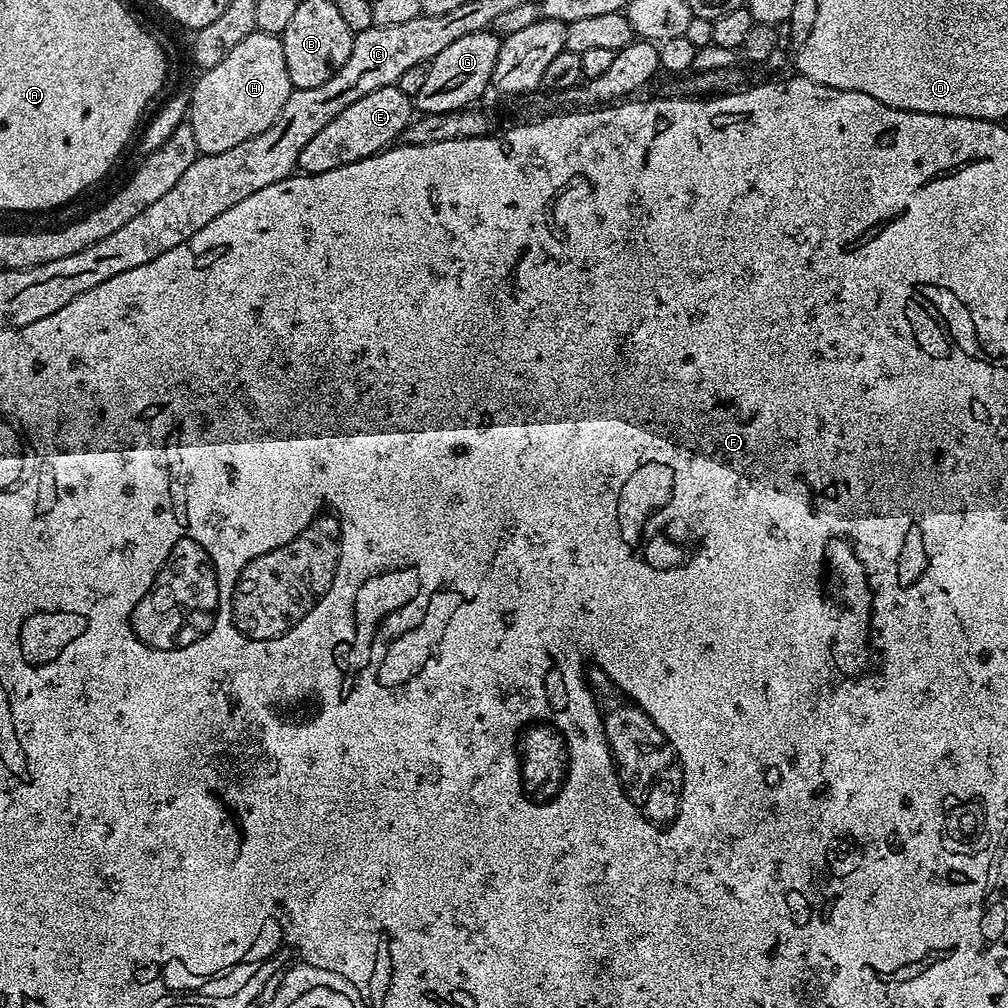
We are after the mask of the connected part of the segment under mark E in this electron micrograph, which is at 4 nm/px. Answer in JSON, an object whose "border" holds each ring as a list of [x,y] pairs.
{"border":[[[397,84],[382,86],[382,90],[370,90],[370,94],[346,106],[342,114],[326,122],[326,126],[322,126],[322,130],[318,130],[318,134],[306,142],[302,154],[298,154],[296,167],[301,173],[313,176],[326,170],[338,170],[338,166],[350,166],[350,162],[358,162],[362,158],[377,156],[403,137],[413,119],[413,97],[402,94]]]}

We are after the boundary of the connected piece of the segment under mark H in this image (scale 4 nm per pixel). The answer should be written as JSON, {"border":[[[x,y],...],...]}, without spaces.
{"border":[[[259,30],[242,38],[242,42],[238,42],[238,46],[234,46],[234,50],[230,50],[230,54],[226,54],[226,58],[218,62],[218,66],[203,69],[199,75],[196,85],[190,88],[186,120],[194,130],[198,150],[206,156],[222,154],[222,150],[231,150],[232,147],[238,146],[238,142],[246,142],[262,134],[262,130],[266,130],[280,117],[280,111],[286,106],[286,98],[290,98],[290,94],[294,91],[290,74],[286,74],[283,39]]]}

